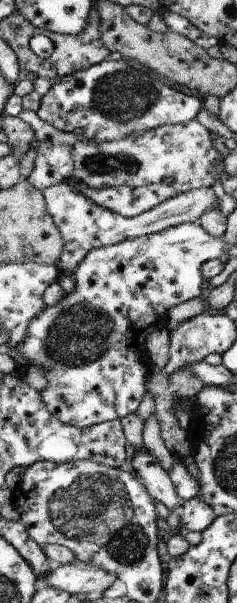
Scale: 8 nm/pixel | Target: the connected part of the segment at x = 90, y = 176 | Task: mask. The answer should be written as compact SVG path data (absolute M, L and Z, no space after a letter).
M25 109L18 117L25 124L37 122L34 165L25 180L40 191L63 183L66 179L94 189L127 184L130 187L142 187L161 183L171 186L176 193L209 188L216 181L215 164L221 156L211 143L211 133L195 119L183 124L161 125L116 141L96 142L83 140L75 133L54 129L48 122L41 122L33 112Z

